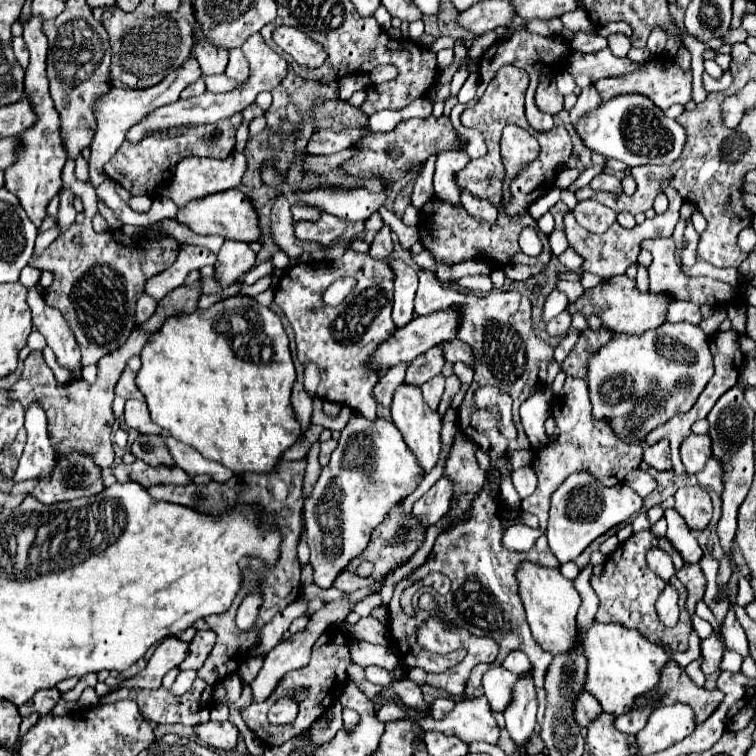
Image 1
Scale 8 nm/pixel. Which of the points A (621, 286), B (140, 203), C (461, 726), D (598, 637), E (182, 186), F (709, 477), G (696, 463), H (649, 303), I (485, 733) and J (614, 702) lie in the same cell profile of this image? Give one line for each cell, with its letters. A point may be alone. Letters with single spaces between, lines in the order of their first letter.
A H
B
C I
D J
E
F
G

